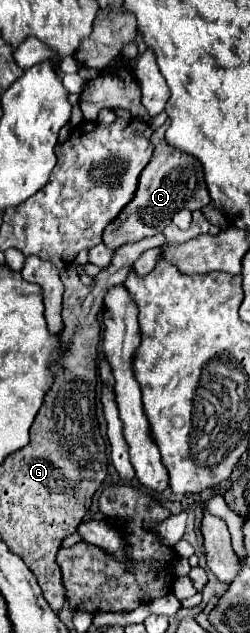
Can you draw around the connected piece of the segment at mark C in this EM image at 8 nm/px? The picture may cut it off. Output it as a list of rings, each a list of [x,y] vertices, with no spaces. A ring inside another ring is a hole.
[[[165,122],[151,136],[155,152],[153,152],[149,166],[141,172],[135,198],[123,208],[123,212],[103,232],[103,244],[109,250],[117,250],[119,246],[123,246],[127,242],[137,242],[147,236],[155,236],[171,222],[171,218],[179,210],[187,208],[193,212],[193,210],[201,210],[203,206],[207,206],[211,202],[209,190],[205,186],[201,162],[195,156],[189,156],[165,142],[167,126],[169,124]]]

